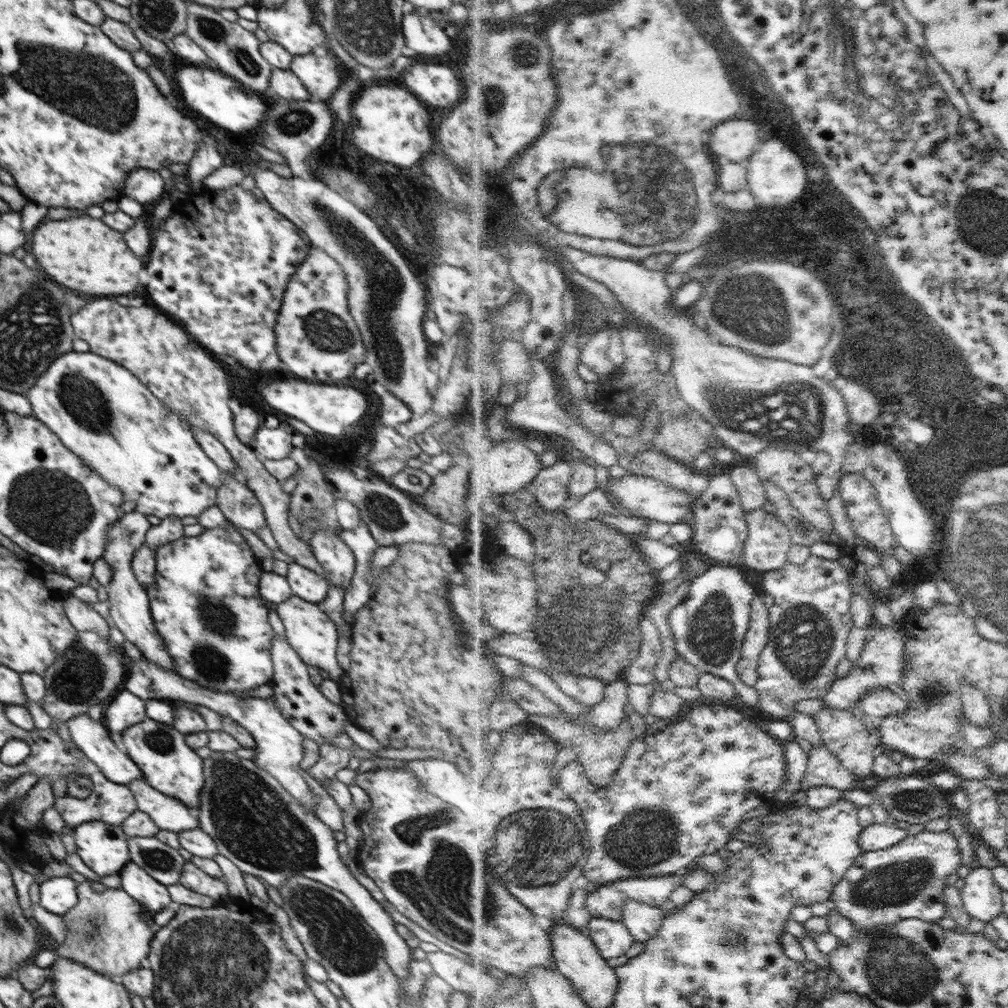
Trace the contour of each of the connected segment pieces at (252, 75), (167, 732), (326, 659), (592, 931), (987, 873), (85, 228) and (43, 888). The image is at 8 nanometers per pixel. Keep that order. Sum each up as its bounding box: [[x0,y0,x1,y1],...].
[[184,3,273,96],[121,719,206,809],[274,594,344,683],[587,917,637,959],[961,868,1003,922],[32,216,144,296],[39,876,78,914]]

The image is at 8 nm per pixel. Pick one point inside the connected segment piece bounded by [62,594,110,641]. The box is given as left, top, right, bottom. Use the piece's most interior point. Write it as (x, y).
(84, 618)

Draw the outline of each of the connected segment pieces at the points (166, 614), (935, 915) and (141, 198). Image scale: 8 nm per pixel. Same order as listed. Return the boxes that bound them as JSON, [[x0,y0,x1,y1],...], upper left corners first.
[[146,522,275,694],[831,832,960,935],[123,169,164,207]]

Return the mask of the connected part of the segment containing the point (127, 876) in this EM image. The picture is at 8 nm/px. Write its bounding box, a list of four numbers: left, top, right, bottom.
[119,861,172,914]

